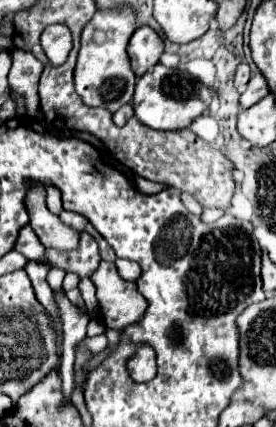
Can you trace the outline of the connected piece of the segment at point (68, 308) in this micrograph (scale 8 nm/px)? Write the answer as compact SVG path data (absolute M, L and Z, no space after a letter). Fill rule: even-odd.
M54 292L54 302L58 306L58 314L62 320L64 342L62 342L62 362L60 362L60 378L62 378L62 406L70 404L70 392L74 392L74 348L76 342L86 336L88 314L80 312L64 292Z

